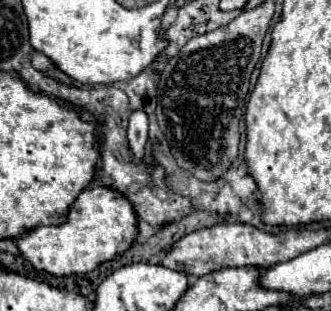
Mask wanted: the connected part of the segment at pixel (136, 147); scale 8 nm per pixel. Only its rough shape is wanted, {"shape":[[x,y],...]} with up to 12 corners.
{"shape":[[145,111],[129,119],[129,147],[135,161],[145,155],[149,119]]}

